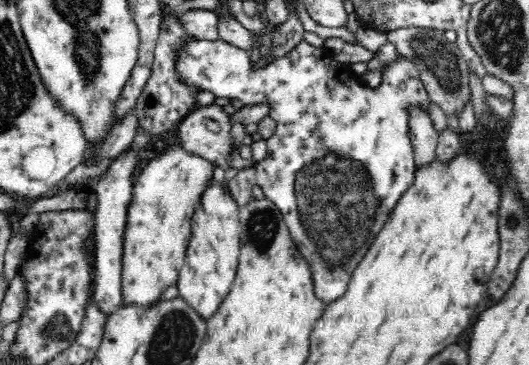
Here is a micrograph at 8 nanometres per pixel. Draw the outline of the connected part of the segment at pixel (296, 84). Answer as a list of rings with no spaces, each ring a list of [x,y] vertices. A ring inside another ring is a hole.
[[[190,36],[186,41],[180,44],[180,47],[175,53],[175,73],[178,80],[184,84],[195,86],[198,90],[208,90],[216,97],[223,98],[237,98],[245,105],[257,103],[269,103],[271,105],[271,112],[269,116],[275,121],[275,132],[266,140],[267,154],[264,160],[261,160],[255,167],[256,184],[259,185],[267,200],[271,200],[283,213],[285,223],[289,226],[293,240],[297,242],[297,248],[305,254],[305,258],[309,258],[311,266],[313,266],[313,282],[314,290],[323,302],[330,303],[338,298],[341,298],[347,290],[351,272],[355,270],[357,263],[367,252],[367,248],[371,246],[375,234],[381,230],[381,226],[385,224],[385,218],[389,216],[389,210],[393,210],[397,198],[409,188],[414,178],[414,170],[416,169],[416,162],[414,157],[414,150],[412,149],[412,140],[409,136],[408,116],[406,108],[411,104],[419,104],[425,106],[429,102],[428,92],[424,84],[419,78],[417,69],[400,56],[400,60],[392,66],[383,68],[383,80],[377,88],[365,86],[359,82],[359,79],[354,76],[348,66],[345,66],[341,59],[333,54],[329,48],[315,48],[311,46],[304,39],[297,43],[286,56],[277,58],[265,68],[253,71],[249,64],[249,54],[241,48],[233,46],[231,43],[219,39],[215,41],[201,40],[197,37]],[[349,230],[357,230],[357,238],[341,238],[339,234],[349,234]]]

